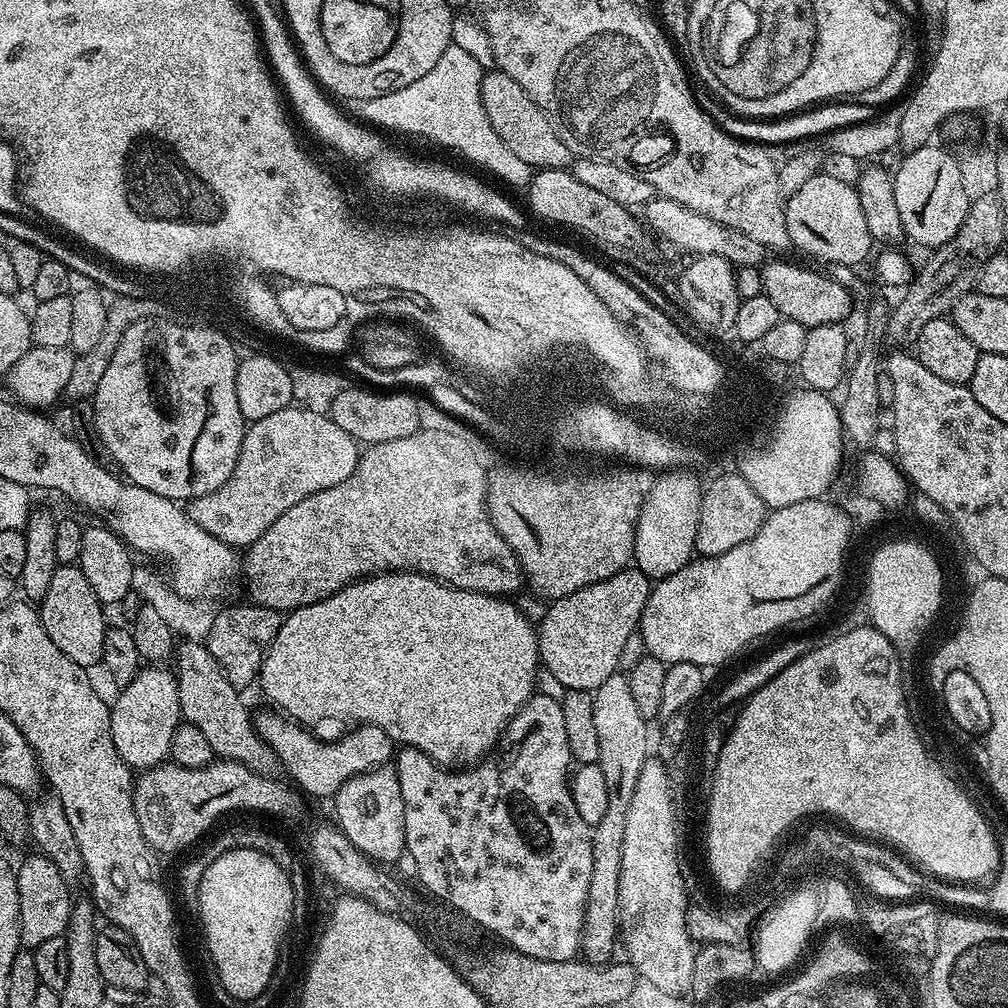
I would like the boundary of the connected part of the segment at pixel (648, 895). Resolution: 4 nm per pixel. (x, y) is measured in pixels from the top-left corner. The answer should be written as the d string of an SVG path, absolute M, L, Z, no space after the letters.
M647 760L634 786L626 835L622 838L622 878L618 878L618 936L639 977L660 990L684 994L691 989L697 945L688 932L690 902L677 876L667 784L658 764Z

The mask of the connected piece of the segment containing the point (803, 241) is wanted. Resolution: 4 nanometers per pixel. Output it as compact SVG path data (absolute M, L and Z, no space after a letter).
M818 174L798 190L798 194L787 197L784 217L792 248L801 248L808 256L824 260L829 264L850 264L860 266L874 248L870 230L866 230L866 217L862 215L862 202L858 202L855 187L827 174Z

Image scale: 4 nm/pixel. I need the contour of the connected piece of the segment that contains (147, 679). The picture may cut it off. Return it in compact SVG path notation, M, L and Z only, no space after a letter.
M144 666L110 704L110 730L114 746L125 764L133 770L145 770L165 763L170 756L174 730L182 722L176 677L164 666Z

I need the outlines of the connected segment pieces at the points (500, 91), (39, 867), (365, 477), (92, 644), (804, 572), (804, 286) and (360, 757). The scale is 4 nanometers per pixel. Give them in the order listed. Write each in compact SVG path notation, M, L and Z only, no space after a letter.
M499 70L485 71L480 87L482 104L486 106L486 118L490 118L490 126L498 130L498 138L506 142L534 170L542 168L567 169L573 163L574 157L570 149L564 145L564 140L547 112L534 103L530 94L514 82L505 72Z
M34 854L21 862L15 869L20 911L20 943L25 949L34 950L49 938L64 936L68 930L74 896L68 893L70 884L64 880L50 858Z
M421 430L410 434L406 438L394 438L394 442L382 442L381 444L373 444L361 455L360 461L356 463L354 474L350 474L350 478L346 478L346 482L338 482L338 486L330 486L326 490L318 490L318 494L310 494L310 498L302 498L302 502L298 502L298 506L290 506L290 510L286 510L286 514L282 514L282 518L278 518L278 522L274 522L274 526L270 526L270 530L266 530L266 534L262 534L262 538L258 538L253 544L248 545L246 555L242 560L242 576L243 579L248 579L248 592L255 603L278 610L281 614L287 614L294 608L301 608L307 604L313 604L319 600L325 600L333 596L338 590L342 590L347 584L354 584L357 580L365 579L369 576L375 576L381 572L421 572L423 576L433 576L435 580L443 580L445 584L452 585L453 588L461 588L462 590L470 590L471 592L481 592L487 596L498 596L501 598L511 597L511 592L516 592L525 583L526 577L521 569L518 558L514 554L514 550L510 550L510 546L502 538L502 534L498 534L498 530L494 530L492 519L488 513L488 481L489 477L484 476L484 468L480 465L480 460L476 457L476 452L463 440L460 436L455 436L452 432L427 432Z
M75 563L61 564L54 570L54 578L50 578L50 587L38 602L40 621L50 634L50 642L70 658L78 667L92 670L104 659L102 642L106 638L109 621L104 621L105 605L90 590L90 582L86 582L86 574Z
M827 499L794 502L794 506L769 511L764 517L764 524L758 530L758 534L754 534L754 538L742 542L742 546L734 546L734 550L726 550L726 554L693 558L686 566L682 566L682 570L653 583L652 592L648 596L638 629L641 638L644 639L645 653L658 658L666 665L694 662L698 667L708 670L711 669L711 664L726 663L739 648L746 647L751 640L756 640L759 636L766 635L767 632L776 632L779 628L784 628L787 624L795 621L807 621L804 612L812 612L812 608L816 608L816 604L820 604L820 600L824 600L824 596L828 596L828 592L832 592L832 584L836 584L836 575L840 572L840 548L844 548L844 536L848 536L848 520L844 520L844 516L840 516L840 512L832 512L832 502Z
M769 259L760 273L763 295L778 306L781 317L793 320L809 329L827 324L844 324L852 312L852 300L848 289L831 280L823 271L803 268L800 264L787 264L784 260Z
M267 711L255 713L256 733L274 750L279 767L292 775L291 783L306 796L335 797L336 791L350 778L387 765L393 759L394 742L386 730L373 724L359 725L338 740L320 740L287 716Z

